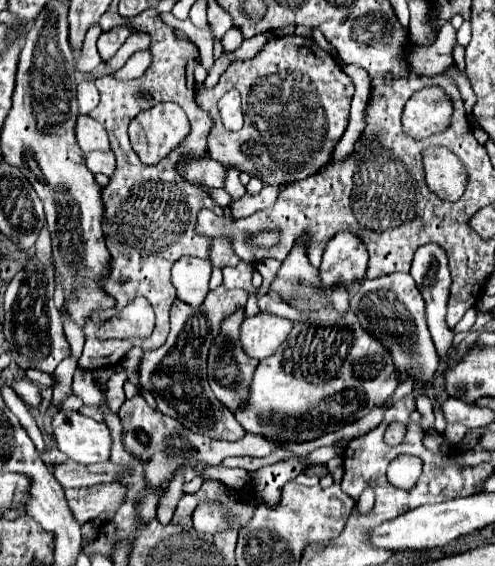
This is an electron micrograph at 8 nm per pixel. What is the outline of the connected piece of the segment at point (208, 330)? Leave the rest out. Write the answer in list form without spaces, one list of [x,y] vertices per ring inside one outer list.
[[[222,285],[216,291],[210,291],[200,307],[192,307],[176,299],[170,309],[170,335],[166,343],[160,349],[146,351],[142,355],[140,383],[154,395],[158,411],[178,419],[190,431],[202,433],[210,439],[238,441],[246,435],[244,427],[234,419],[234,415],[222,403],[218,403],[206,375],[208,353],[220,333],[222,323],[234,311],[238,311],[238,307],[246,305],[246,299],[248,293],[244,289],[224,289]]]

